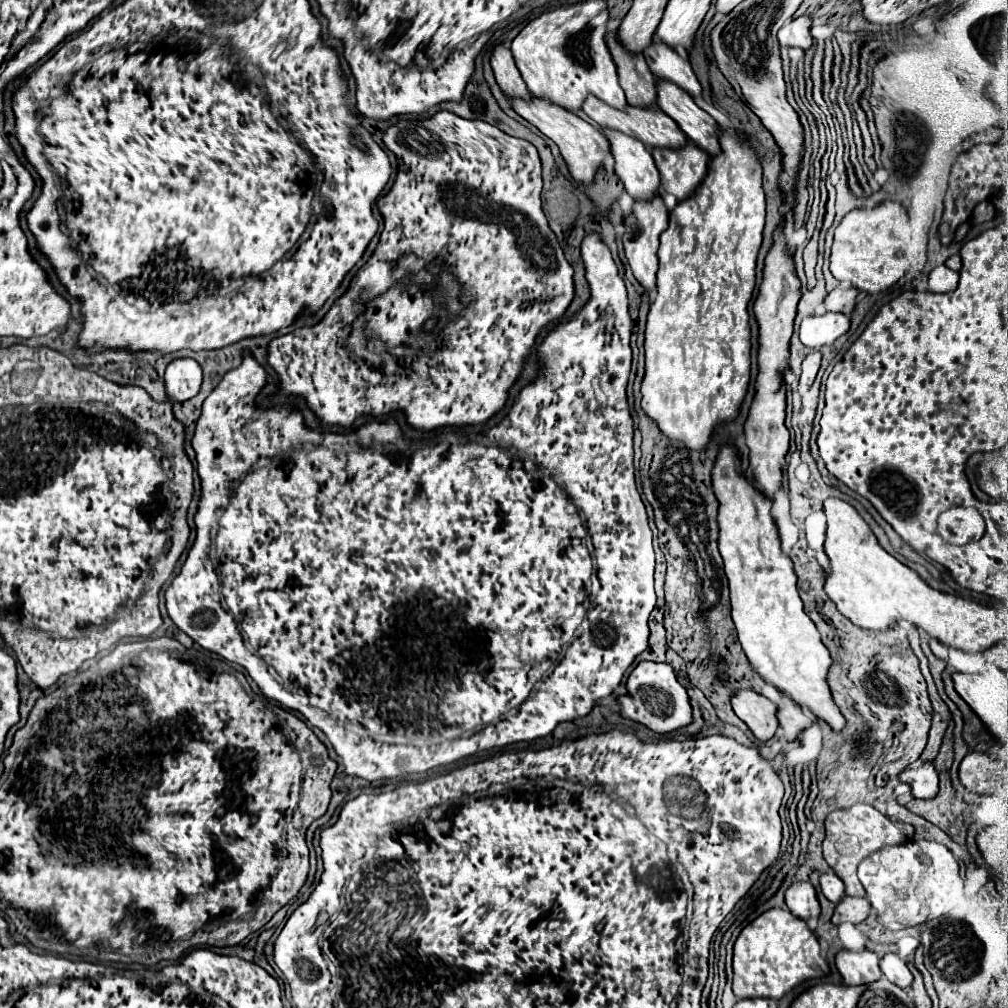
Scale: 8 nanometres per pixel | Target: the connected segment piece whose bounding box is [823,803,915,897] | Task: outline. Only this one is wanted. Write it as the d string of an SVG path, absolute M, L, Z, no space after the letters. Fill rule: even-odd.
M857 803L849 809L833 811L825 819L825 831L827 831L827 837L823 841L823 857L845 883L845 895L855 895L855 897L865 897L865 889L861 887L861 883L857 879L857 865L861 863L861 859L869 857L873 851L877 851L885 845L907 843L909 837L915 835L913 825L901 823L901 821L891 821L889 817L885 817L873 805L867 805L867 803Z

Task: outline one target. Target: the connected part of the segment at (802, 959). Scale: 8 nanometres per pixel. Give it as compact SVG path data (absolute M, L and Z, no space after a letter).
M769 909L755 917L735 939L733 945L733 993L737 999L769 997L781 999L793 987L807 979L829 975L829 965L821 957L821 947L803 919L793 917L787 909Z

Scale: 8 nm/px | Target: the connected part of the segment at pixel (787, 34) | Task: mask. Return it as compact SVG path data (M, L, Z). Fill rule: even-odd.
M803 15L797 17L793 21L789 21L787 25L783 25L779 29L779 43L783 47L801 47L801 49L809 49L811 47L811 17Z

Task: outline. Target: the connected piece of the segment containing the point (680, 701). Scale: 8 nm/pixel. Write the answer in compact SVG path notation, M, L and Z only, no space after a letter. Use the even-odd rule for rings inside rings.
M641 661L627 679L627 695L619 697L621 715L643 723L655 733L671 733L691 723L691 705L685 687L677 681L675 671L667 663Z

